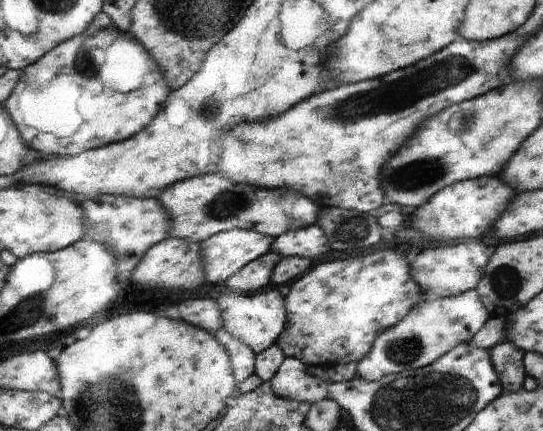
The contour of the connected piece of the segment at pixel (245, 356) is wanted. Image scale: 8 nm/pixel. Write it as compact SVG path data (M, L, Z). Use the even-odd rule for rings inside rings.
M225 327L213 335L229 351L229 355L233 359L234 377L239 377L239 384L245 381L249 375L253 375L253 363L257 363L254 351L238 341L237 337Z

